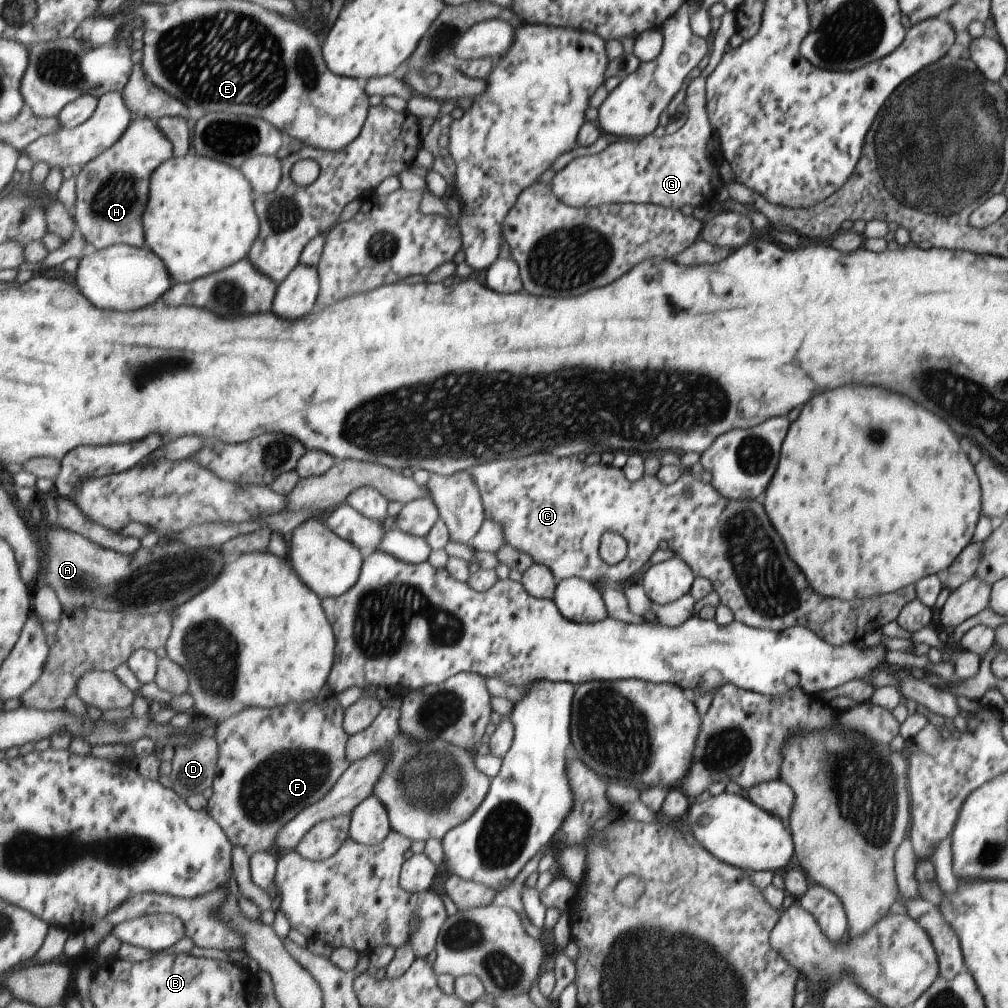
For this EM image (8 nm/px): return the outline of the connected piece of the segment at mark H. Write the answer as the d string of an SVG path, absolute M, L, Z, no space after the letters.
M135 118L111 148L78 169L73 215L87 242L99 250L119 243L145 247L143 214L149 202L151 176L163 162L173 157L173 143L161 132L158 122L151 118Z

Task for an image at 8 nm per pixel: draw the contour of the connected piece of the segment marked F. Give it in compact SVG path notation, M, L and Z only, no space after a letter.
M323 688L319 692L318 696L307 700L307 702L291 702L287 706L277 706L275 708L261 708L261 706L253 706L253 708L247 708L243 710L243 713L237 714L237 716L228 718L226 721L222 721L216 728L215 737L217 739L220 748L220 757L217 763L216 775L214 778L213 792L209 799L208 811L211 816L219 822L219 826L223 827L223 830L227 833L227 838L231 839L231 844L241 846L247 850L247 854L251 856L254 852L259 851L274 851L275 844L277 844L277 836L279 832L286 826L291 820L294 820L298 814L301 814L303 810L321 802L327 794L333 790L337 781L346 773L346 770L350 768L352 762L348 759L348 742L350 741L350 735L344 728L344 718L346 717L346 709L339 704L335 693L330 688Z

